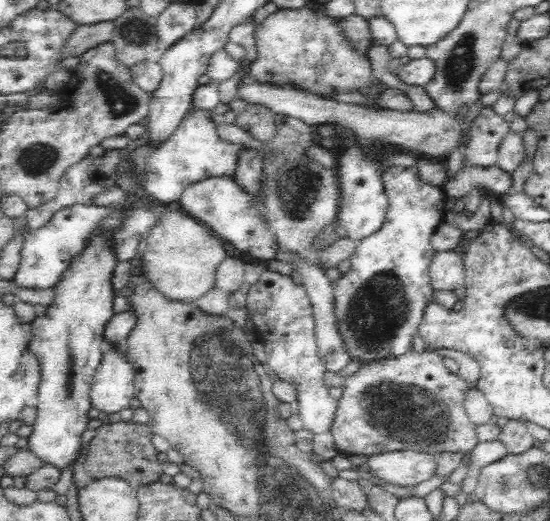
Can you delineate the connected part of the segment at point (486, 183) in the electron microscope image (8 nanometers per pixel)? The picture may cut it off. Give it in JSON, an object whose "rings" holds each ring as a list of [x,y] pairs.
{"rings":[[[498,164],[490,168],[462,168],[453,177],[449,178],[445,185],[442,185],[443,193],[447,198],[462,198],[472,188],[481,188],[484,192],[499,197],[507,194],[513,186],[513,177],[510,172],[505,172]]]}

